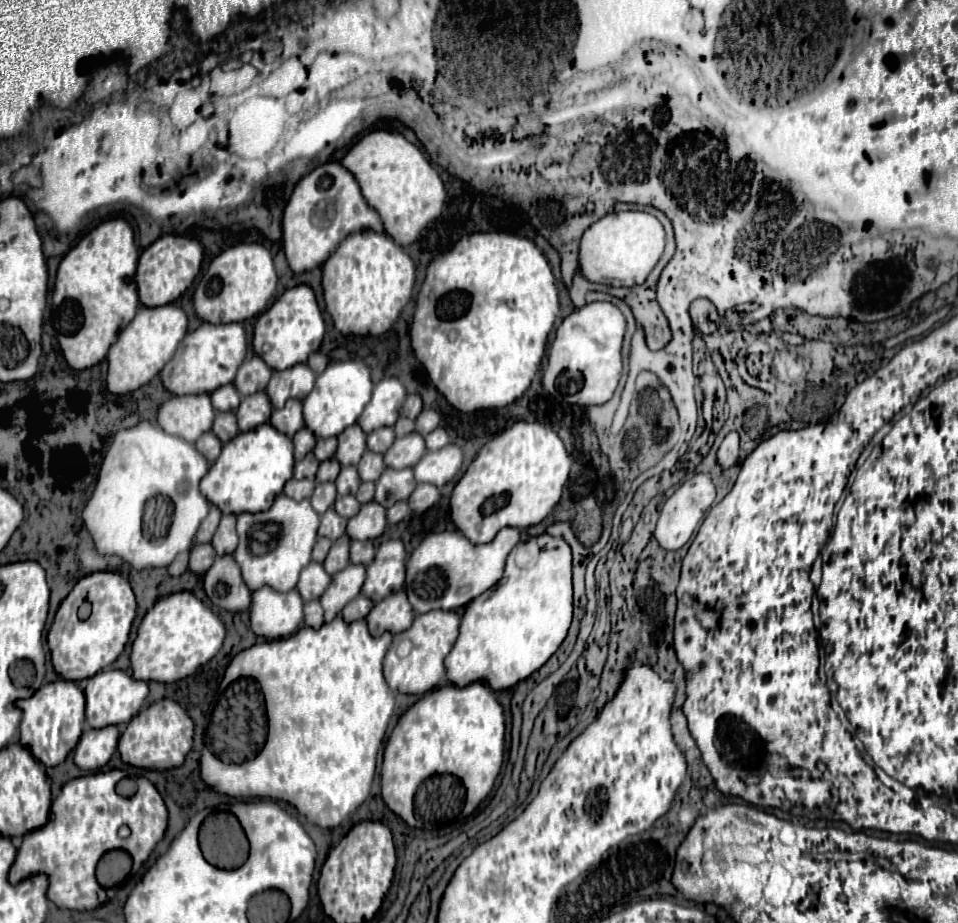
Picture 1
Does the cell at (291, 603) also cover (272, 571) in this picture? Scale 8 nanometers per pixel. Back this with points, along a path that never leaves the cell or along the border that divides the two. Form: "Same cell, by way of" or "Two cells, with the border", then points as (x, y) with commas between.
Two cells, with the border (252, 592), (255, 592), (257, 591), (257, 589), (261, 589), (261, 587), (266, 586), (272, 587), (273, 589), (276, 589), (280, 592), (296, 590)

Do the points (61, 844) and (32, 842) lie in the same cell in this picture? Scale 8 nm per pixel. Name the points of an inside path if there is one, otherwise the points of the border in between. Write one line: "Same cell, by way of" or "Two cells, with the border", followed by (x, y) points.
Same cell, by way of (34, 840)

